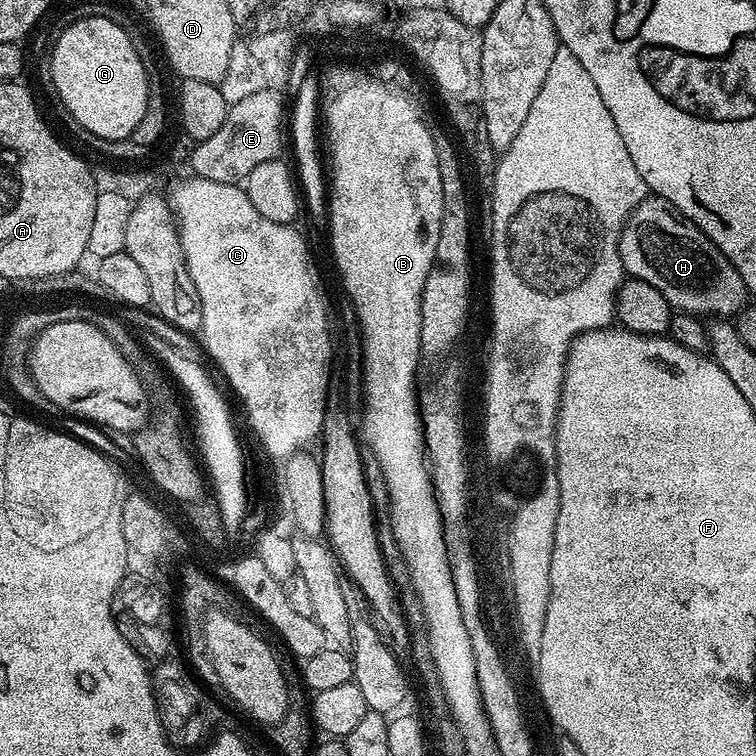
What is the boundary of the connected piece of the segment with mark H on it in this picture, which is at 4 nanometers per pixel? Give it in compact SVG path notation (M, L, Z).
M649 195L647 200L643 200L628 215L628 221L624 223L620 235L618 250L625 273L633 280L650 282L650 286L654 286L654 290L660 290L666 302L677 312L701 318L708 318L708 315L712 315L712 318L732 318L749 303L748 288L742 282L738 270L734 270L730 258L726 258L726 254L722 254L722 250L718 250L718 246L714 246L714 242L710 242L710 238L706 238L706 234L702 234L702 230L698 230L694 222L690 222L690 218L683 216L661 196Z

